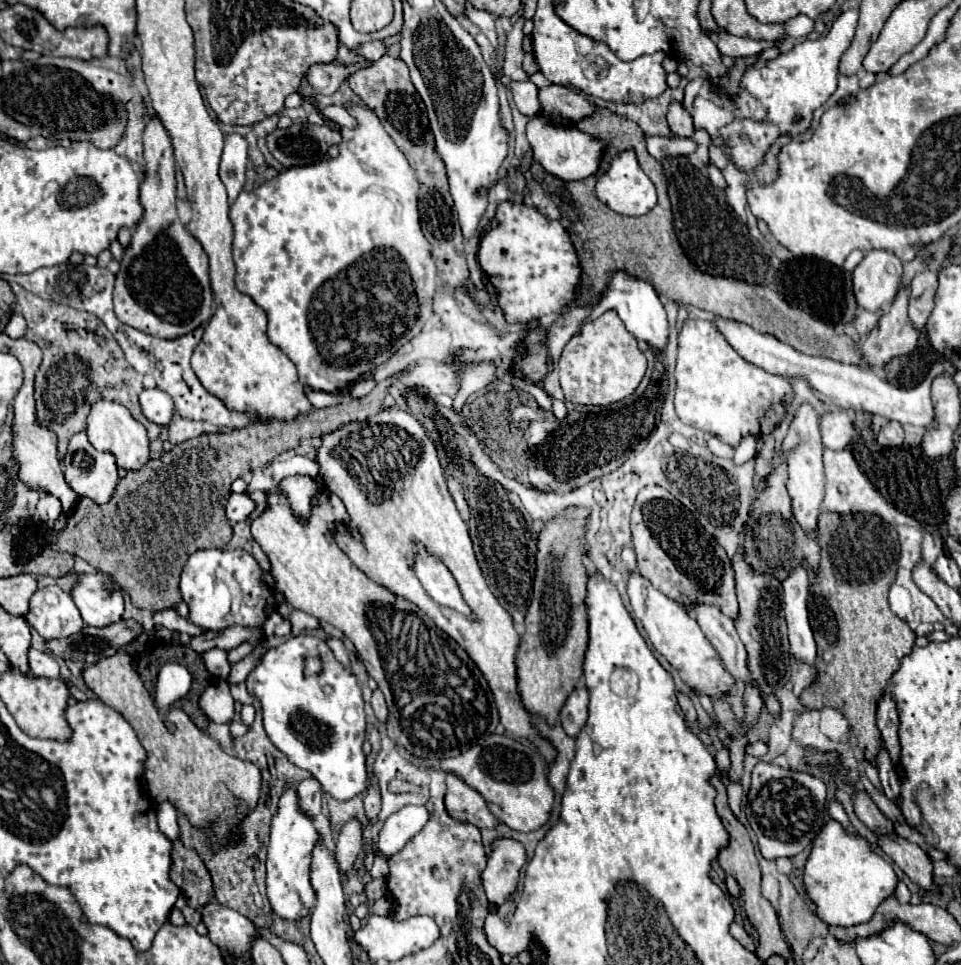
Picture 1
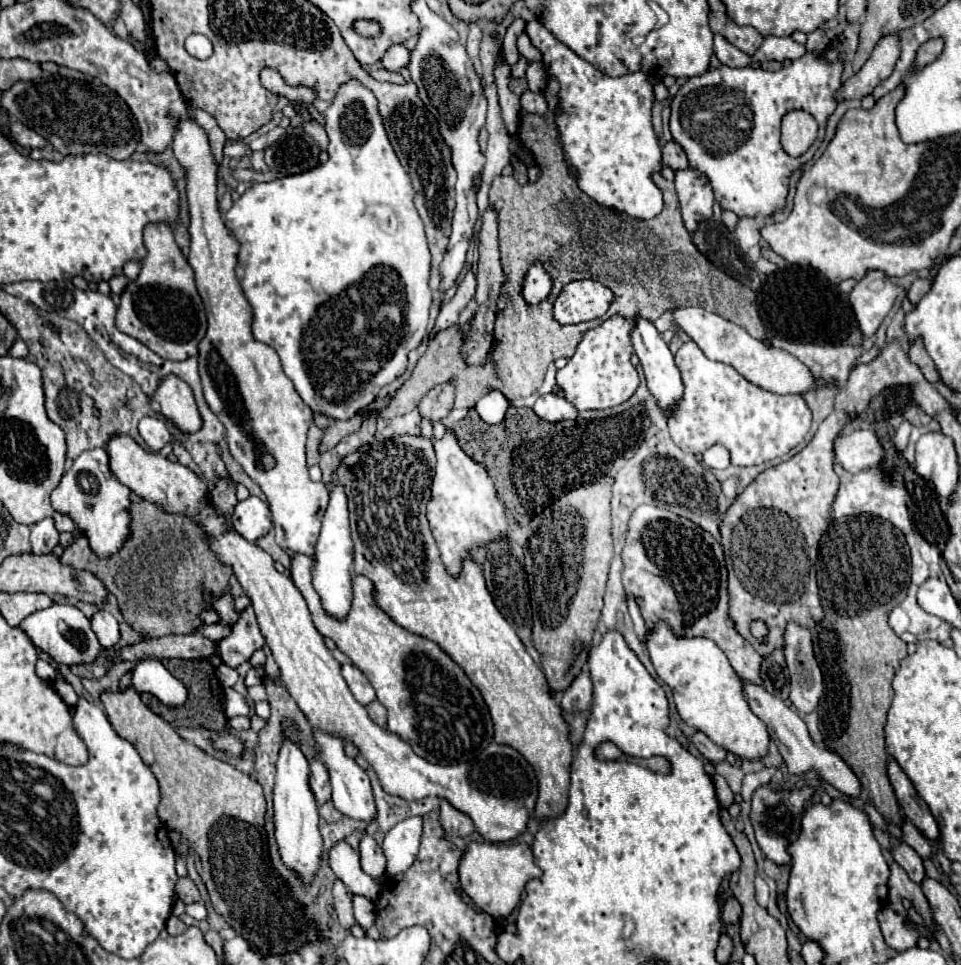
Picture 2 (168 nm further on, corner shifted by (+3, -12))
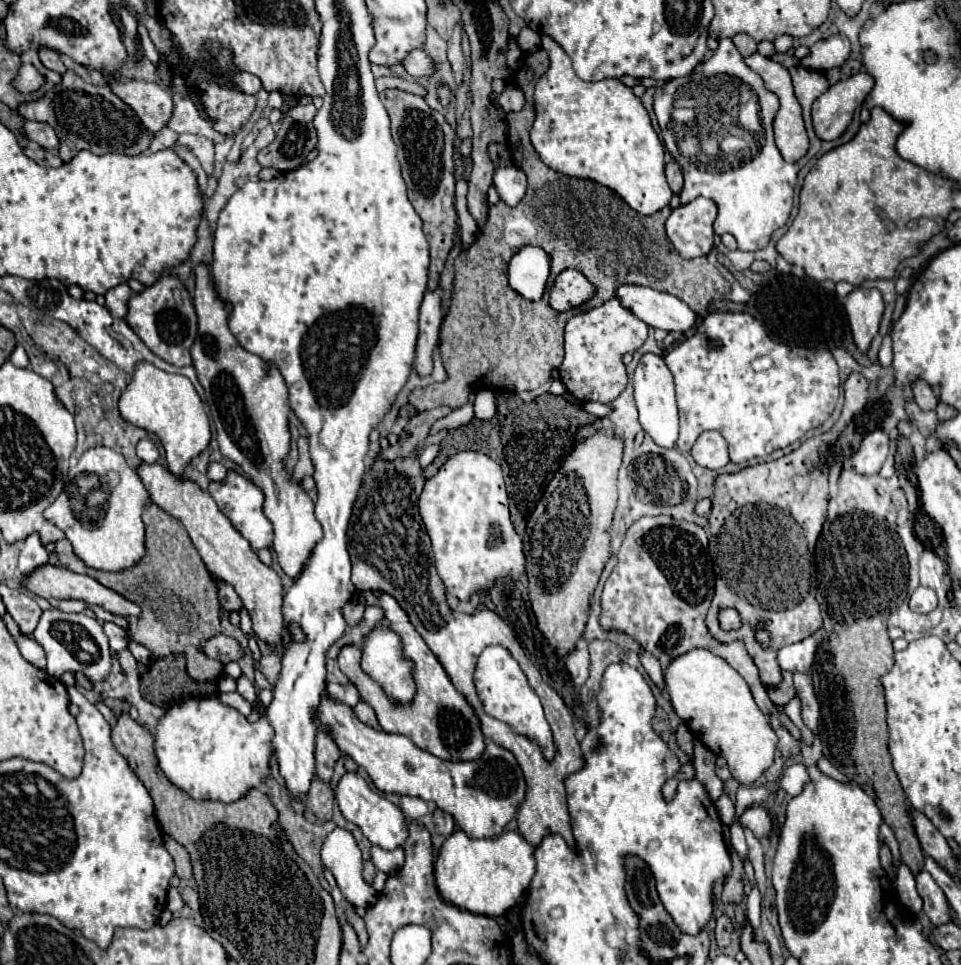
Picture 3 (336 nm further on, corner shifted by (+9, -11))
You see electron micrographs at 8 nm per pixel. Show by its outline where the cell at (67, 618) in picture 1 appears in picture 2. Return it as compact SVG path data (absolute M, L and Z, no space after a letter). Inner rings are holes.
M52 604L44 610L38 610L36 614L30 614L28 618L22 620L20 628L30 636L36 648L46 652L54 662L58 664L82 664L82 662L92 662L100 654L102 646L96 640L90 620L74 606L70 604Z

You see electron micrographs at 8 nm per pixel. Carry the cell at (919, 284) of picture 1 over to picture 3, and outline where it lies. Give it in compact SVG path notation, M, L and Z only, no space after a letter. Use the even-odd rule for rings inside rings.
M916 381L912 391L914 391L914 401L918 403L918 407L920 407L922 411L934 411L934 409L936 409L938 399L934 397L930 385L926 385L924 381Z

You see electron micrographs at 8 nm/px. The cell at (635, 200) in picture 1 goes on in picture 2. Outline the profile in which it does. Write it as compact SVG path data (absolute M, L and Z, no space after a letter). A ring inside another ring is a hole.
M536 18L528 22L526 34L530 36L532 44L540 50L546 74L560 82L562 114L556 116L556 124L560 130L560 142L562 142L564 154L570 160L572 168L578 172L580 190L584 190L600 206L608 206L610 210L620 210L622 214L628 214L630 218L648 220L660 214L662 204L664 204L662 192L654 186L654 182L650 180L650 174L660 170L662 152L660 152L656 134L652 130L652 122L650 122L650 112L654 104L654 88L648 80L648 74L644 72L626 74L624 80L602 74L590 62L586 62L568 46L564 46L560 40L556 40L556 36Z

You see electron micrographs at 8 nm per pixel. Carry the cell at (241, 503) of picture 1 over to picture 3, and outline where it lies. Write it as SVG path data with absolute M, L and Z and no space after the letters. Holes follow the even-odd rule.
M228 471L224 481L210 481L208 493L216 499L220 511L232 521L232 525L248 539L250 547L254 551L260 551L264 547L272 545L272 523L266 519L264 511L262 511L262 503L264 503L264 493L262 489L258 489L250 479L242 477L236 471Z

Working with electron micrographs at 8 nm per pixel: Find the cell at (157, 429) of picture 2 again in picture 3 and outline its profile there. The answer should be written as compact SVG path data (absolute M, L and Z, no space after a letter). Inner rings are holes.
M142 439L140 443L138 443L138 447L136 447L136 455L138 455L138 459L142 461L142 463L156 463L158 461L158 447L152 443L152 441L148 441L148 439Z

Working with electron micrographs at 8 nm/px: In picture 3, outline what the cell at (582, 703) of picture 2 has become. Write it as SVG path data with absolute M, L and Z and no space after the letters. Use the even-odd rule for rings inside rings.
M576 647L574 651L568 653L566 657L566 667L572 675L572 681L574 685L584 685L584 681L588 679L588 673L590 673L590 653L588 653L588 647Z

